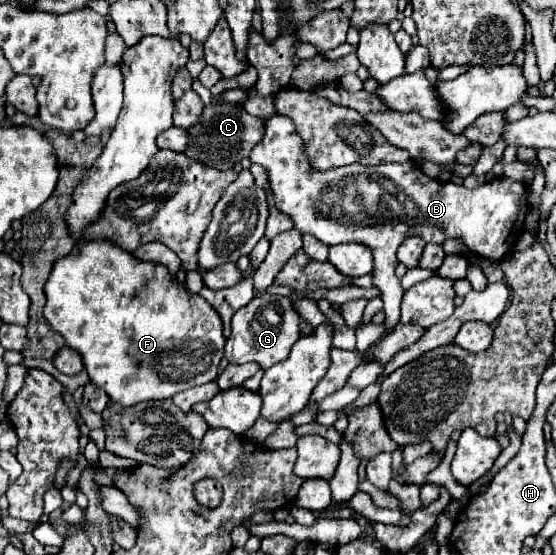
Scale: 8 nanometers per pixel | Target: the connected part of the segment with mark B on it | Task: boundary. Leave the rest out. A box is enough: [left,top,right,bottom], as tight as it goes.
[250,114,528,334]

